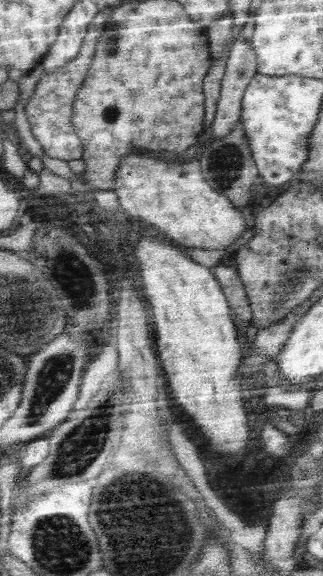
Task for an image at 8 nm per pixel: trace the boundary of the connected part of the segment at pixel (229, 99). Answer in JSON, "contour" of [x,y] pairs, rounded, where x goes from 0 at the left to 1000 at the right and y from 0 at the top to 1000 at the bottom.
{"contour":[[[752,50],[715,75],[700,123],[684,137],[684,161],[672,179],[659,233],[650,245],[690,240],[743,207],[746,172],[777,135],[793,130],[796,106],[777,71],[755,64]]]}

